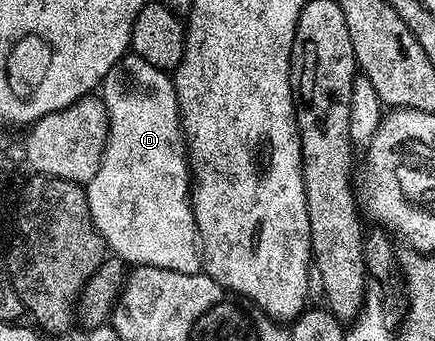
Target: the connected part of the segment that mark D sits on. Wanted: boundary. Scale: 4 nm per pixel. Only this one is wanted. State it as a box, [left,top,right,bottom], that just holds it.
[85,52,202,274]

